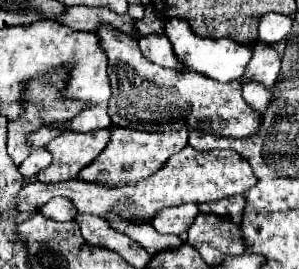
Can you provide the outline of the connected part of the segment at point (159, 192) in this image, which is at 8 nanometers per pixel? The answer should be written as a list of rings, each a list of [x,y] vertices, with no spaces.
[[[183,146],[181,152],[173,154],[157,174],[151,174],[145,182],[137,182],[137,186],[93,186],[93,182],[81,182],[81,180],[65,180],[57,184],[41,184],[41,182],[29,182],[25,190],[19,194],[19,212],[21,214],[33,214],[37,206],[41,208],[45,202],[49,202],[53,196],[67,196],[79,212],[105,216],[105,214],[117,214],[119,218],[125,218],[125,222],[141,222],[151,224],[153,214],[157,210],[163,210],[167,206],[181,206],[187,202],[211,202],[221,200],[233,194],[241,194],[245,190],[251,190],[257,184],[257,176],[253,174],[249,162],[241,158],[235,150],[207,150],[199,152],[193,150],[193,146]]]

